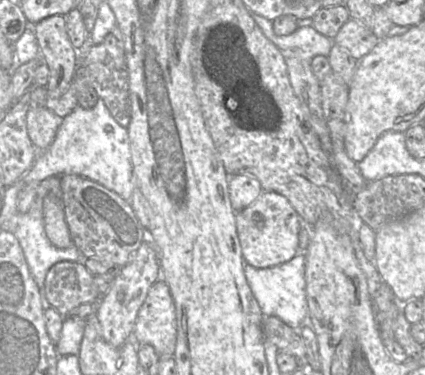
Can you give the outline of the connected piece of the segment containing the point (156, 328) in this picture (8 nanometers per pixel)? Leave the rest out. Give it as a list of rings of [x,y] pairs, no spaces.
[[[158,280],[150,287],[138,311],[131,339],[137,344],[150,344],[160,357],[174,357],[177,342],[176,309],[164,280]]]

